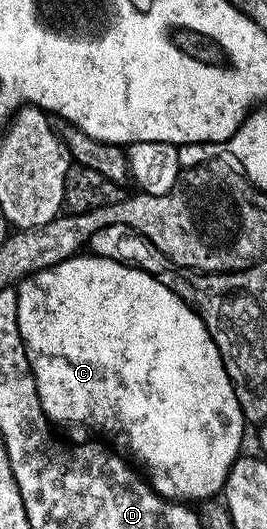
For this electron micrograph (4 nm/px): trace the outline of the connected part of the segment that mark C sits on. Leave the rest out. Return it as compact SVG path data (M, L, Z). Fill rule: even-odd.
M92 252L78 253L51 268L43 268L39 272L29 275L28 278L21 279L16 291L17 323L19 324L21 345L25 347L29 367L35 376L35 388L39 392L39 404L50 423L56 424L58 427L60 427L59 425L86 426L87 429L102 434L102 436L97 436L104 439L106 443L112 444L118 451L128 455L143 471L144 477L155 493L160 494L162 498L170 500L216 499L224 491L227 476L231 472L234 462L242 453L241 437L245 434L247 419L245 413L241 411L239 400L235 396L235 388L227 376L223 356L219 352L211 332L207 332L203 320L192 306L183 301L174 290L167 288L167 284L163 284L146 270L140 270L138 266L128 266Z

